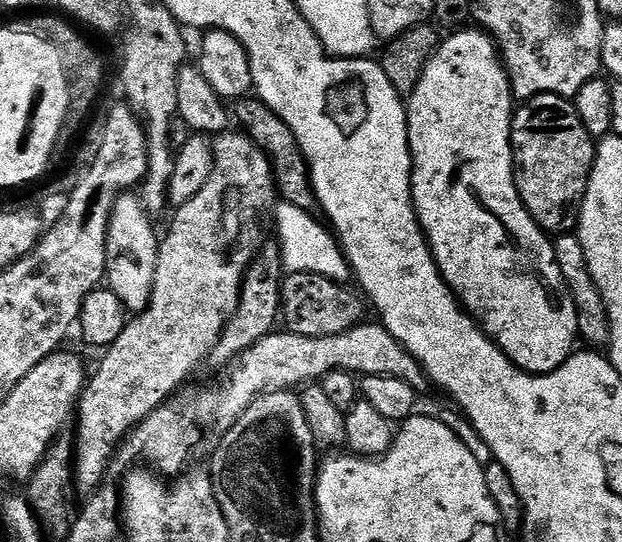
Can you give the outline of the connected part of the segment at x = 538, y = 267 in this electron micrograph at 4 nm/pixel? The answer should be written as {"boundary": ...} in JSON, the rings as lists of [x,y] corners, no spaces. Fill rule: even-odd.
{"boundary":[[[453,30],[436,48],[430,57],[414,93],[407,96],[408,108],[408,148],[412,150],[412,203],[416,207],[416,215],[420,219],[420,228],[428,238],[428,248],[436,259],[440,275],[448,282],[448,288],[456,294],[464,310],[484,329],[484,334],[493,339],[504,351],[504,356],[530,375],[549,375],[556,371],[574,354],[578,343],[578,313],[574,309],[574,301],[568,292],[566,281],[562,277],[562,269],[558,269],[558,261],[554,257],[553,240],[530,217],[526,205],[516,188],[516,172],[512,165],[512,117],[514,114],[514,96],[508,80],[508,72],[504,70],[499,50],[491,35],[483,30]]]}

